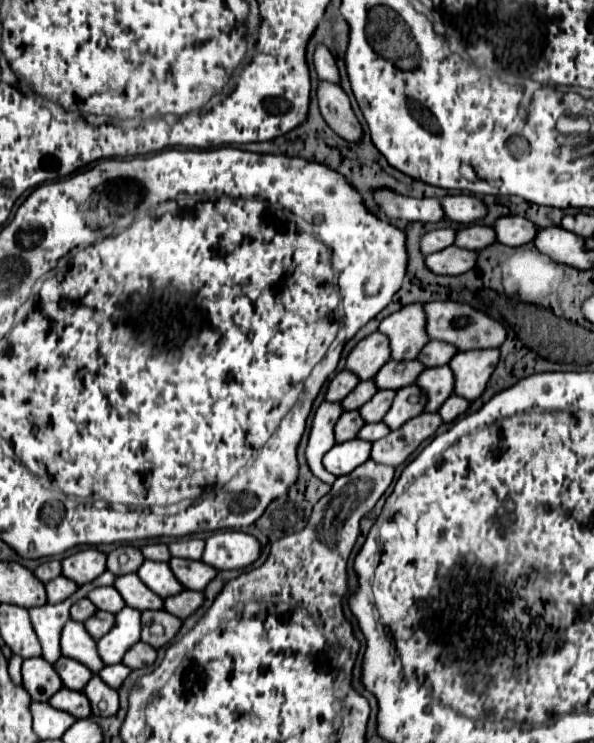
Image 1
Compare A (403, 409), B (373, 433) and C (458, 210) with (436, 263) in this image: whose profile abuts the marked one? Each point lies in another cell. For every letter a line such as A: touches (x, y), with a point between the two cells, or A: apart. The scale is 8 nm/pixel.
A: apart
B: apart
C: apart

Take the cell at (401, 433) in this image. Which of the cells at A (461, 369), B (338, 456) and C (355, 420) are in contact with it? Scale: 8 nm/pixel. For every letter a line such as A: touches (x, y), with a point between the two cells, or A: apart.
A: apart
B: touches (370, 450)
C: apart

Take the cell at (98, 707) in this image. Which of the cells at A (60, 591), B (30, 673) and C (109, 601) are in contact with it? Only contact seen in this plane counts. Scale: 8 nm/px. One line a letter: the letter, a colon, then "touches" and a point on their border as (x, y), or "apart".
A: apart
B: apart
C: apart

